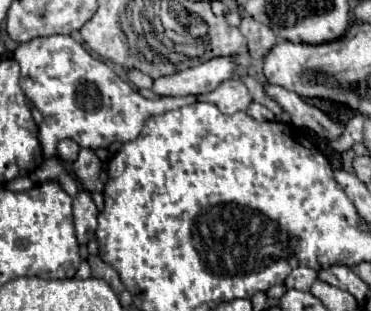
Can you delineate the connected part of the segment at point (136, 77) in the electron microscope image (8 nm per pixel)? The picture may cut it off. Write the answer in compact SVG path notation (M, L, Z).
M127 70L127 76L129 76L129 82L133 82L139 90L151 90L153 88L153 78L149 78L147 74L139 72L139 70Z

